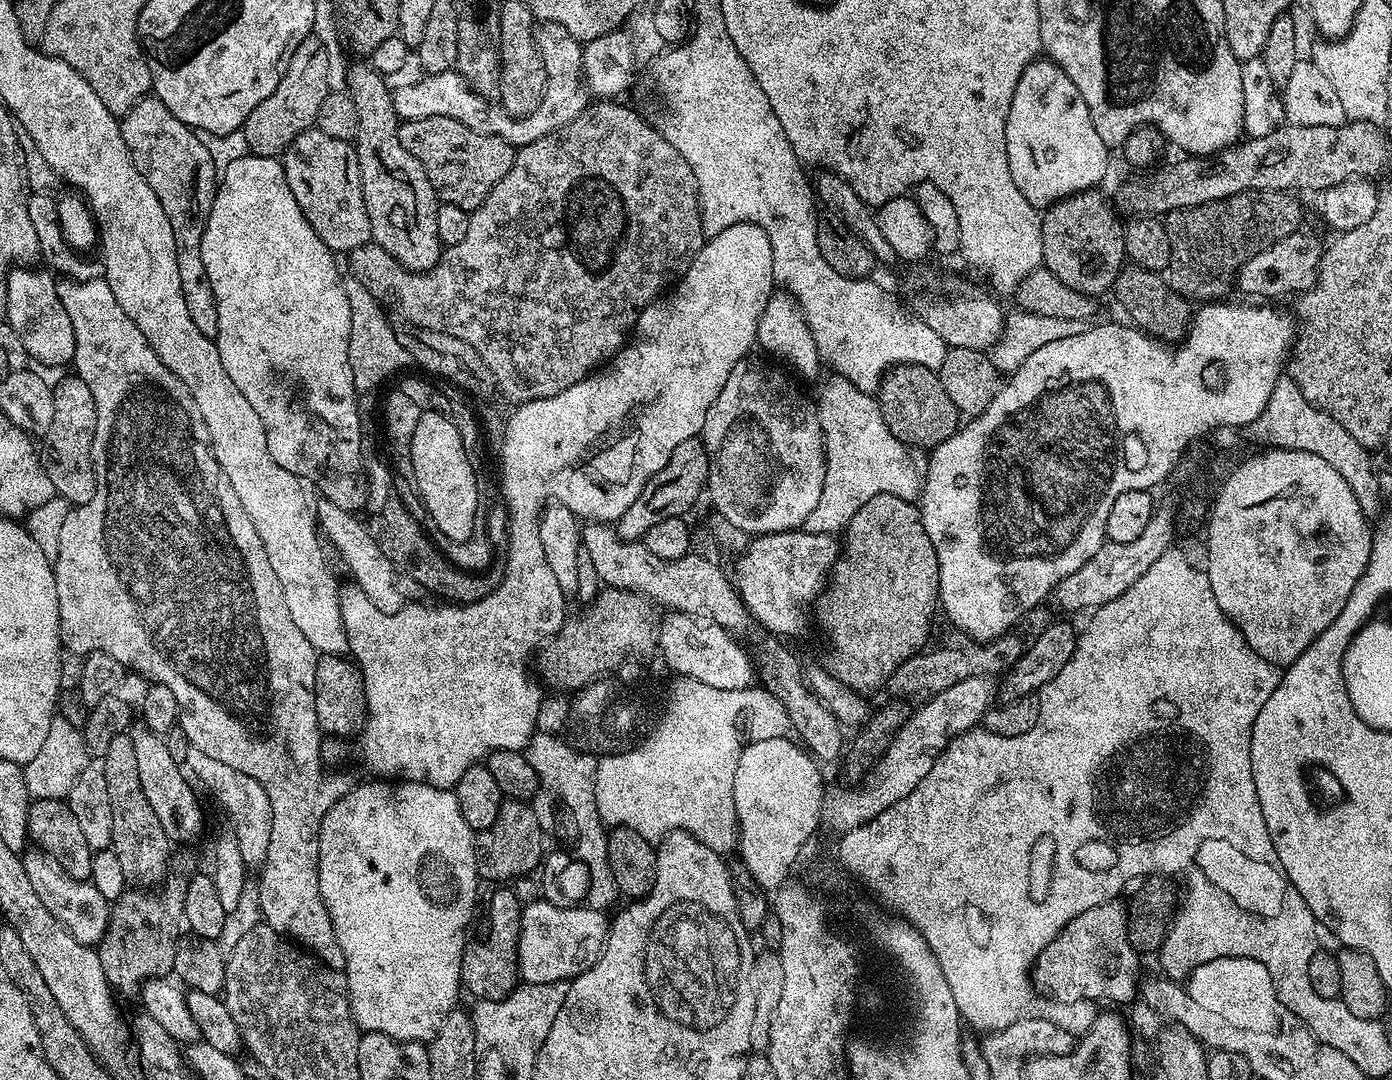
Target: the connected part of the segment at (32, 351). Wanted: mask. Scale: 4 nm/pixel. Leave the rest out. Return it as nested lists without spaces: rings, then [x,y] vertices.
[[[16,266],[8,273],[6,322],[14,334],[18,334],[22,346],[35,363],[37,360],[48,368],[71,365],[74,358],[74,326],[70,324],[70,314],[66,314],[56,293],[57,281],[51,271],[39,272],[32,267],[36,266]]]

